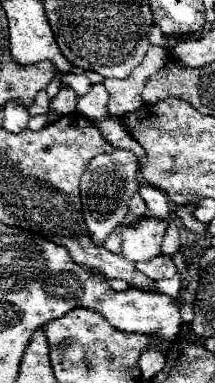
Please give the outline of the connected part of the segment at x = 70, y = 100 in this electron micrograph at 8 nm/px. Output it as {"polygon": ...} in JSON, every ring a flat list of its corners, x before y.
{"polygon":[[62,85,62,89,60,89,60,93,56,95,56,99,50,101,50,109,52,109,52,111,58,111,58,113,62,113,62,115,74,113,74,111,76,111,76,93,74,93,74,89]]}

